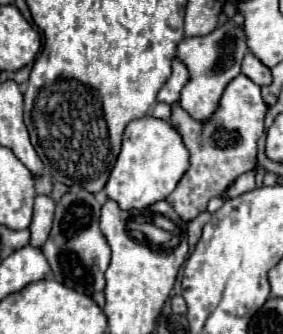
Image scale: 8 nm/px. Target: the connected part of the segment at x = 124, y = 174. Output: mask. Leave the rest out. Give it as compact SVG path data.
M150 114L132 120L124 130L122 150L110 172L104 192L108 198L116 200L122 210L148 208L150 204L168 198L168 194L176 188L184 172L188 170L188 158L190 154L182 142L182 136L168 120L160 120Z

